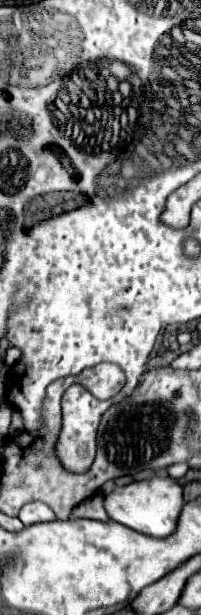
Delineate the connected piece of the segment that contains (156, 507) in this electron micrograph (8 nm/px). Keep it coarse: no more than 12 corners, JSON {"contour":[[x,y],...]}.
{"contour":[[170,476],[118,486],[106,512],[140,534],[166,538],[184,506]]}

